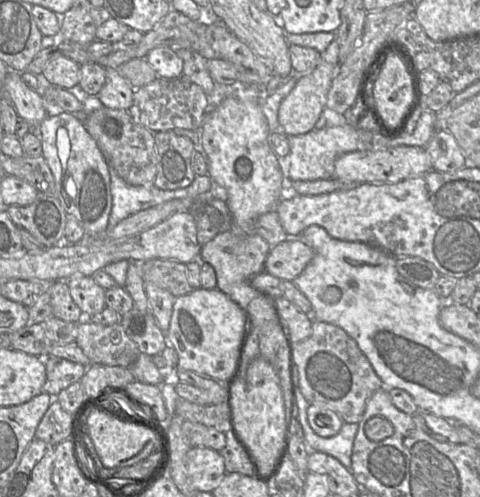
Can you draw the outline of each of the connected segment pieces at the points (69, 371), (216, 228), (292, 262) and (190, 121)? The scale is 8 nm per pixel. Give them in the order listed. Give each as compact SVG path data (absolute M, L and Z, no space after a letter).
M56 356L43 358L46 369L46 380L43 391L50 395L58 395L61 390L78 382L83 377L87 366Z
M215 197L209 200L194 200L188 212L195 220L200 245L206 244L219 233L230 231L233 225L226 202Z
M284 241L271 248L265 271L281 280L293 281L314 257L314 250L302 241Z
M181 75L174 79L157 77L151 83L135 88L132 106L127 111L136 124L145 127L151 133L172 131L175 128L196 130L203 123L207 105L207 95L201 87L185 75Z

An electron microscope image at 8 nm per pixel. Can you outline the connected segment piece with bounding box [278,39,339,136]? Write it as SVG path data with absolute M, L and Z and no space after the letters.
M334 39L321 53L321 60L317 67L309 74L303 74L290 93L281 101L278 109L278 123L282 133L286 136L305 134L315 128L315 124L322 114L327 102L328 91L332 79L339 66L339 46Z

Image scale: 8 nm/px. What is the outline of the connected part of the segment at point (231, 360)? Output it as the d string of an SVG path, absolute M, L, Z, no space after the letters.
M200 287L175 298L166 336L178 355L178 369L206 375L226 386L235 372L246 328L246 311L217 287Z

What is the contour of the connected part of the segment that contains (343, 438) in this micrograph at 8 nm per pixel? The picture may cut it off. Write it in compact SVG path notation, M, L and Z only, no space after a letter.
M297 367L293 371L293 384L297 397L299 420L303 430L303 440L308 448L333 456L344 467L351 470L351 456L358 424L344 422L336 435L328 438L318 436L308 422L307 409L310 403L305 399L300 390Z

